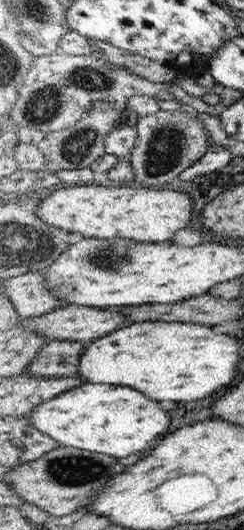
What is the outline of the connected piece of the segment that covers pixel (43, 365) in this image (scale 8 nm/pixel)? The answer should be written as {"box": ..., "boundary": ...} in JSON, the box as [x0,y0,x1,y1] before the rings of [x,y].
{"box":[27,340,88,378],"boundary":[[[55,340],[48,342],[36,360],[27,368],[27,374],[39,378],[61,378],[78,376],[80,362],[87,350],[88,342]]]}

